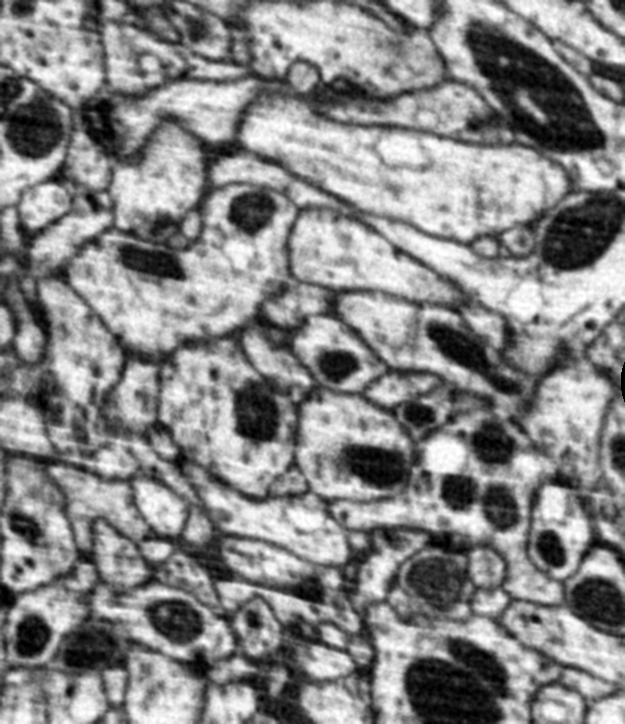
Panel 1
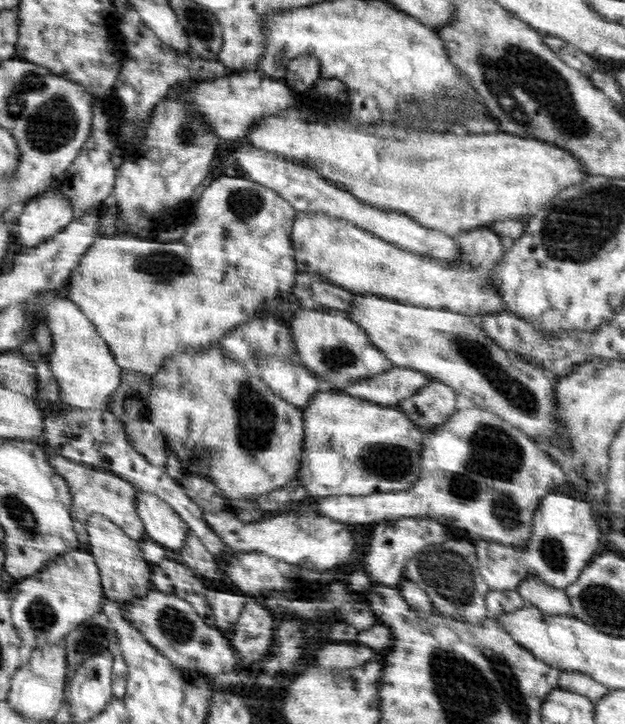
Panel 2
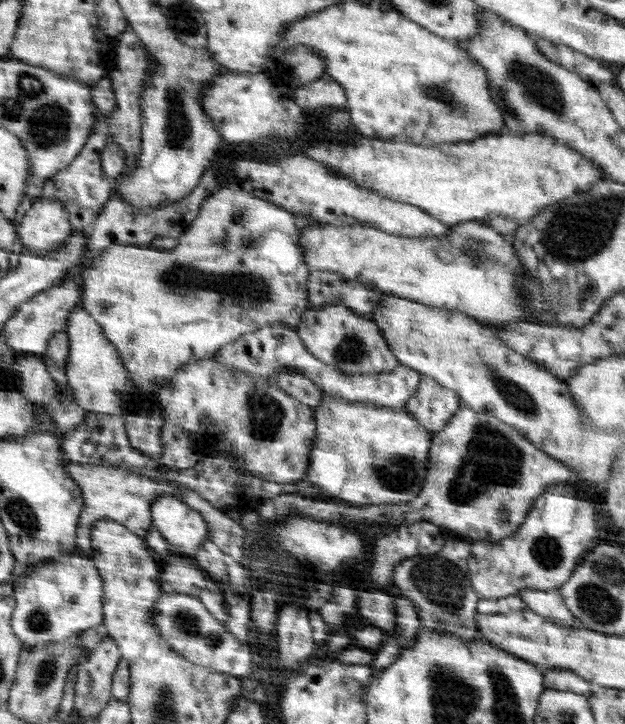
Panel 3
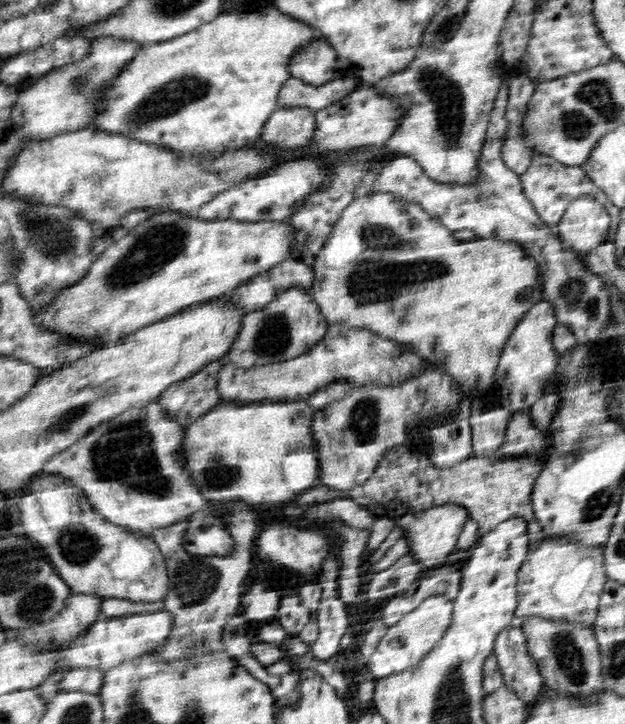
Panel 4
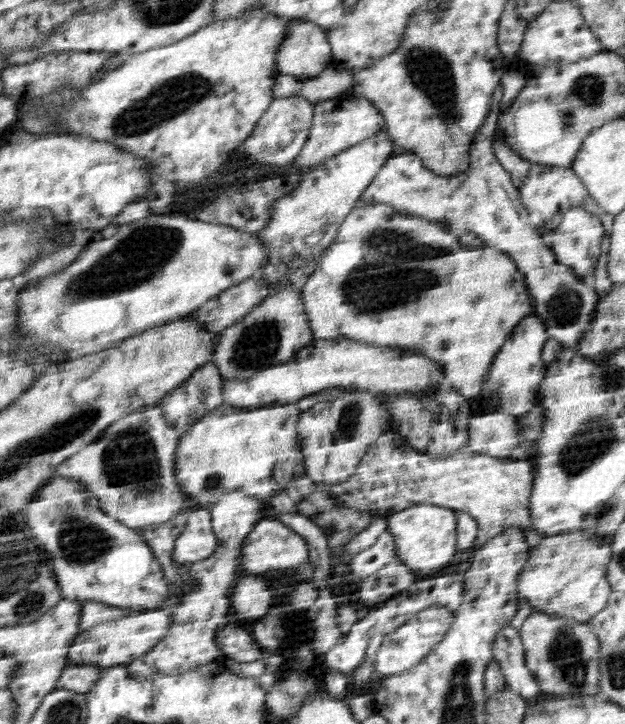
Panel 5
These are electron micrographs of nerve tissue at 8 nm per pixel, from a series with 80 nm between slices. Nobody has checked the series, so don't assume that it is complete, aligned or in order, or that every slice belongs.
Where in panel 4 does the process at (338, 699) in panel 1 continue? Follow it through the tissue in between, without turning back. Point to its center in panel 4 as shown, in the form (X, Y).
(320, 716)

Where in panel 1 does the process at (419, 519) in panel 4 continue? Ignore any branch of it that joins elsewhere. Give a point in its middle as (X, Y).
(166, 513)

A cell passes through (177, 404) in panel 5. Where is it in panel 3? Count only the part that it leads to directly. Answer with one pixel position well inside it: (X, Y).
(435, 405)

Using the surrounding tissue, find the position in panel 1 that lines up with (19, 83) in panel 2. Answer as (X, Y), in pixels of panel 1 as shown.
(1, 86)

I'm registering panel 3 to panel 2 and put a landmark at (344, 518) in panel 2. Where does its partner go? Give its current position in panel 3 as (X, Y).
(343, 521)

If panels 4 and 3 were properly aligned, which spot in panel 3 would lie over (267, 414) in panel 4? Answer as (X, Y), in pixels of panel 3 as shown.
(362, 418)

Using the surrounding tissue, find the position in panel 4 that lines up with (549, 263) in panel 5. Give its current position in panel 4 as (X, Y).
(555, 251)

